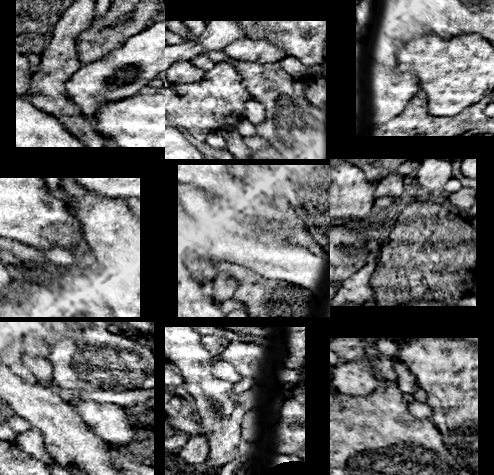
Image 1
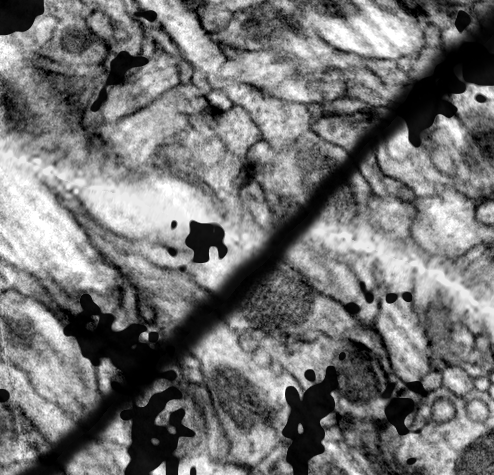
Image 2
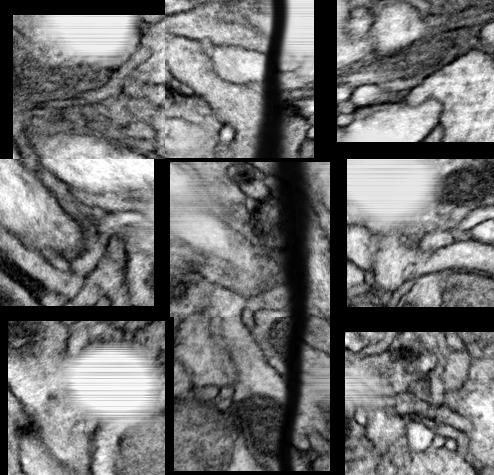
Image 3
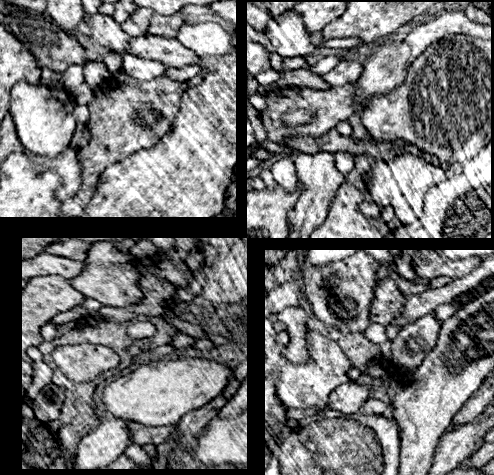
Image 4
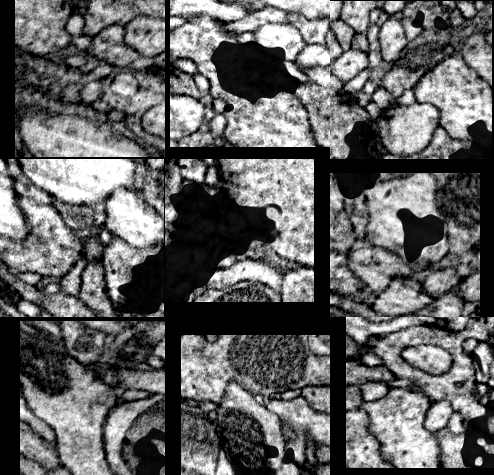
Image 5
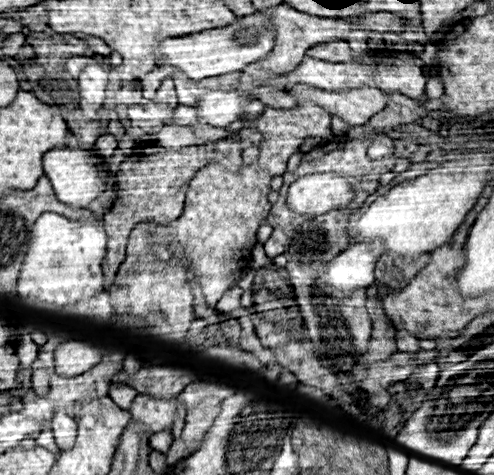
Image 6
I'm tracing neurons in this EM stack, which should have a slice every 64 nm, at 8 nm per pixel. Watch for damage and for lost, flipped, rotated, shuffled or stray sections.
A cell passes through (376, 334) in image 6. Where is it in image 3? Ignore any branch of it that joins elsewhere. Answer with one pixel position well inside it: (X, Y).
(103, 283)

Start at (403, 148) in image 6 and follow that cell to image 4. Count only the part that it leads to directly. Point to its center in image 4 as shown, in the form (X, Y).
(182, 342)

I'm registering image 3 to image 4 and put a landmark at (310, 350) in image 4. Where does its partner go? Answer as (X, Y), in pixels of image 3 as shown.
(217, 321)

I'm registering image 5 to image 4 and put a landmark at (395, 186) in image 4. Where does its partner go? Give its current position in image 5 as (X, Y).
(310, 427)

